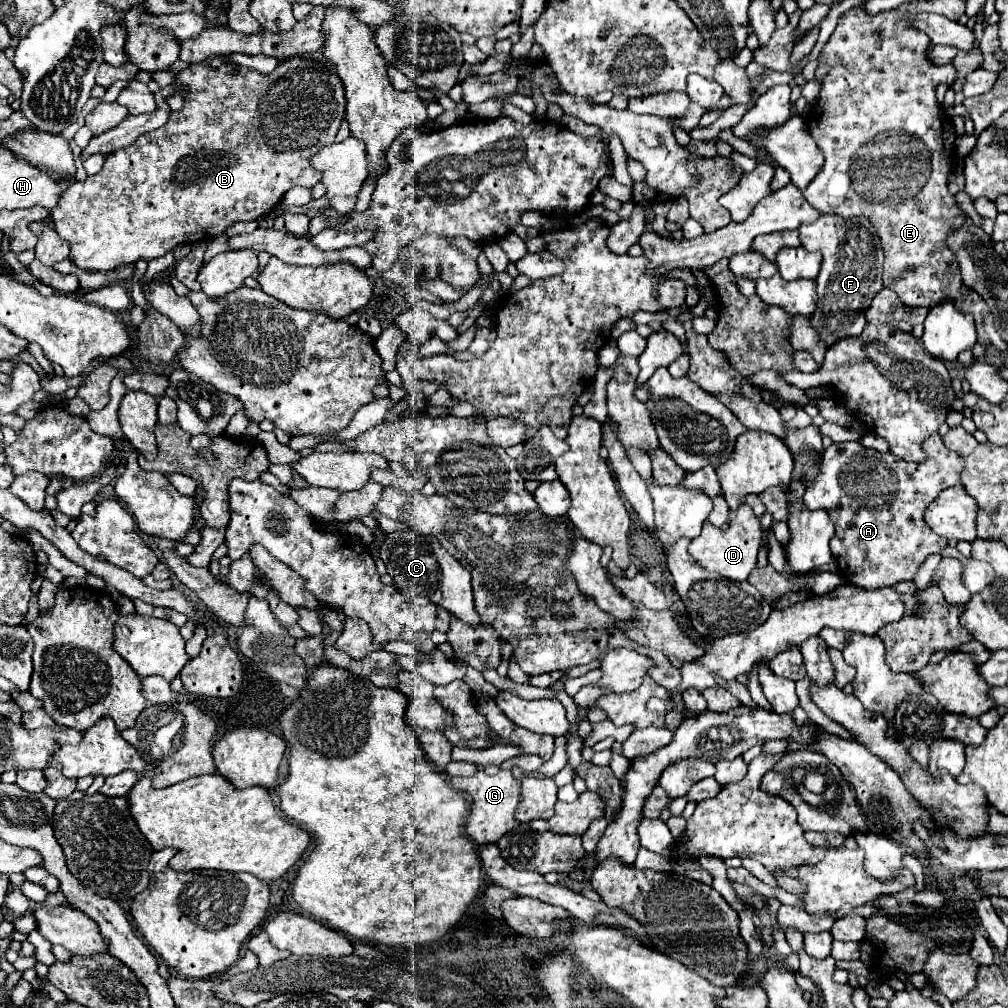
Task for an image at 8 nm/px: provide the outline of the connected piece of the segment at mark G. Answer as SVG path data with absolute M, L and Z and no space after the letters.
M500 769L496 775L486 775L484 771L478 771L472 777L454 777L452 785L458 791L464 791L470 795L470 815L464 825L466 837L470 837L476 845L488 845L496 843L504 833L518 827L518 821L514 819L516 805L520 803L520 783L512 777L510 771Z

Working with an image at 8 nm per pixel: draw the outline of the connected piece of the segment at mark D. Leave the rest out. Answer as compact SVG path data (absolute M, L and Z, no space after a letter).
M742 503L736 511L730 511L728 517L728 527L718 529L712 523L704 523L700 537L690 541L690 553L692 557L708 571L716 571L722 577L730 581L746 581L750 571L756 567L756 555L760 549L760 537L762 537L762 527L760 519L752 513L750 505Z

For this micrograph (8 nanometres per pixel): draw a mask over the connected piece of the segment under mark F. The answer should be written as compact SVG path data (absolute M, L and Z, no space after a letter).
M822 215L818 221L814 221L812 225L800 225L800 241L802 247L806 251L820 251L824 261L822 261L822 269L816 277L816 291L818 291L818 303L816 303L816 311L812 315L812 327L818 331L820 339L830 347L836 341L844 339L844 337L854 337L860 335L866 319L864 313L868 309L868 305L872 303L872 299L876 297L876 293L882 289L882 261L884 261L884 253L880 249L880 239L876 237L876 229L872 229L872 223L868 219L856 219L856 221L844 221L842 217L836 215Z

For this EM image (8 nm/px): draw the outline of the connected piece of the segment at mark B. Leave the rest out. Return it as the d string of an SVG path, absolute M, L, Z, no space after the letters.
M300 55L300 57L290 57L288 61L280 61L278 67L264 75L246 67L232 67L232 63L222 63L220 67L210 67L208 61L200 61L200 63L192 63L188 69L180 71L176 75L174 81L182 91L184 91L184 107L176 113L170 113L168 121L150 133L144 133L142 137L138 137L128 149L120 149L116 153L110 153L106 157L106 163L102 167L100 173L86 177L84 181L72 185L72 189L68 189L64 193L64 197L60 197L60 205L52 211L54 217L54 225L56 225L56 233L66 239L72 249L70 249L70 261L84 271L114 271L120 265L134 265L136 261L152 261L158 259L162 255L166 255L172 247L176 247L178 243L198 243L204 239L212 239L216 235L222 235L230 225L238 223L238 221L258 221L254 217L262 217L268 215L284 197L284 193L290 187L314 187L320 181L320 173L316 173L310 165L310 157L316 155L322 147L332 145L334 137L338 133L338 127L344 119L344 107L346 107L346 99L344 99L344 87L342 81L334 69L334 65L322 57L322 55Z

